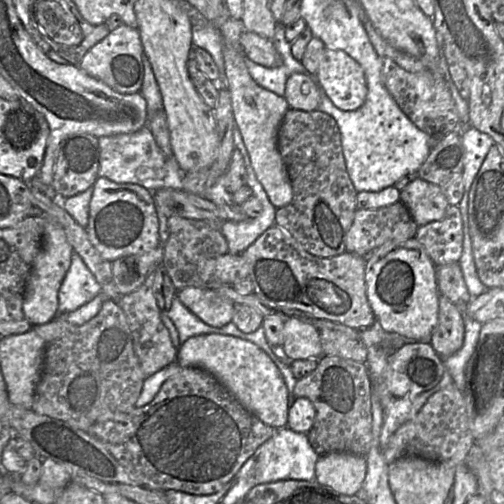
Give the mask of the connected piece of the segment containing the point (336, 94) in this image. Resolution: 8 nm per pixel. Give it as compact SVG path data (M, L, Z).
M326 49L316 72L317 84L343 111L359 109L367 98L367 80L360 64L342 50Z

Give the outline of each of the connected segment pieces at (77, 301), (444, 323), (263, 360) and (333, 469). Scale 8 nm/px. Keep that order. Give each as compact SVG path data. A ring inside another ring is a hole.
M73 254L58 293L59 313L73 312L101 294L101 286L82 258Z
M440 294L438 322L427 341L441 357L449 357L462 348L465 316L456 304Z
M204 334L193 336L177 349L176 362L182 367L199 367L210 373L246 410L264 424L275 429L287 427L289 405L285 383L273 361L255 344L229 335Z
M351 453L320 455L315 465L315 480L339 494L356 495L366 477L364 456Z

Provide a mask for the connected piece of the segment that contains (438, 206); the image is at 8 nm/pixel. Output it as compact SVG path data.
M420 178L412 180L400 191L400 202L407 207L418 226L441 219L449 205L440 186Z

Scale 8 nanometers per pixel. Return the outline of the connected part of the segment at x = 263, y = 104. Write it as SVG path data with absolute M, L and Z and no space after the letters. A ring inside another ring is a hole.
M224 40L222 52L235 126L241 133L251 165L270 202L276 208L284 207L293 199L293 188L277 140L280 124L290 107L284 97L259 86L251 78L243 61L245 53L237 52Z

